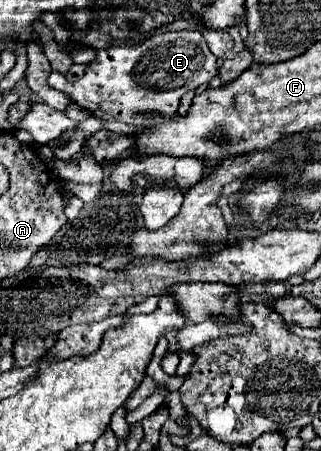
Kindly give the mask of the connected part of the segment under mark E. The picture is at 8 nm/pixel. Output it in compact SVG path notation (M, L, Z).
M165 32L135 46L103 48L77 82L67 82L59 72L51 72L47 84L63 90L79 106L105 106L105 114L115 114L119 122L131 122L135 114L157 110L175 116L181 96L217 74L217 58L211 54L201 32Z

